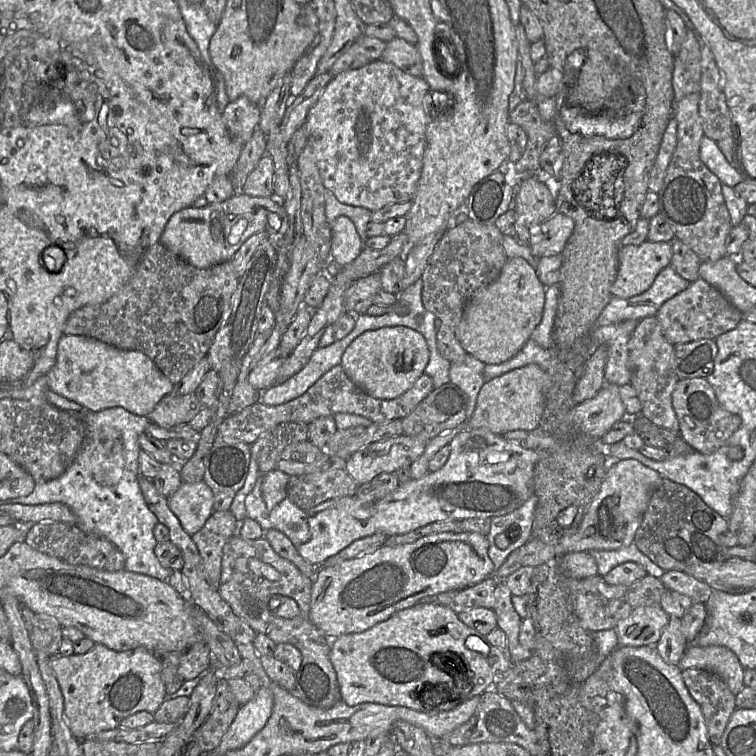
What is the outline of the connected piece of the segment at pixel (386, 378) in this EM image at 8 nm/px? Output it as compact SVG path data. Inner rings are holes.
M389 326L359 335L344 351L341 366L362 391L374 398L391 400L409 390L424 374L429 356L421 333L404 326Z

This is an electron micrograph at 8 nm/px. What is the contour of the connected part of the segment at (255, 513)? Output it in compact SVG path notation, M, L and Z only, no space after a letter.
M261 476L245 499L246 515L257 521L262 529L267 532L277 529L283 532L296 548L306 543L311 538L307 512L298 507L290 497L268 509L262 497L263 476Z

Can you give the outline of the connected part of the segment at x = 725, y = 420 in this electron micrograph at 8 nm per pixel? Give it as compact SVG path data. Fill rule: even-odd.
M706 378L679 379L672 393L672 404L679 423L679 434L695 451L711 454L721 448L739 428L741 420L722 407Z

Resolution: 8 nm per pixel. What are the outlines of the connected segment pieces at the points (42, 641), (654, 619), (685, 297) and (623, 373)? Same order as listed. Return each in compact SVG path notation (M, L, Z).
M23 605L21 615L34 650L43 652L50 658L58 656L63 639L59 622L51 616L35 613Z
M660 604L635 608L620 620L615 631L620 646L655 646L667 626L669 616Z
M699 278L689 287L666 301L657 312L666 339L676 345L701 339L715 340L734 329L742 320L739 311L716 287Z
M625 320L607 326L595 326L590 332L588 338L592 344L605 345L608 350L604 373L606 384L630 384L632 373L628 343L638 322L639 320Z

